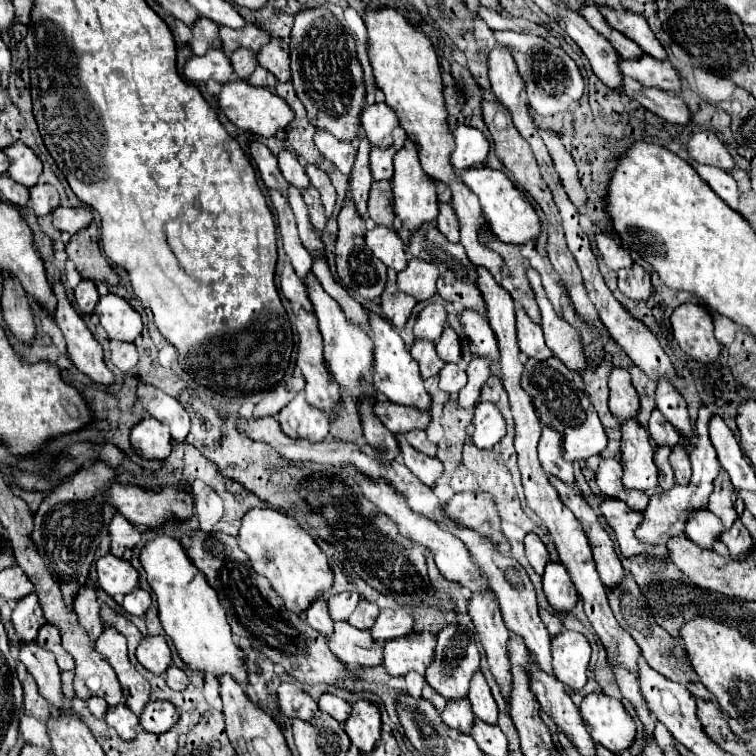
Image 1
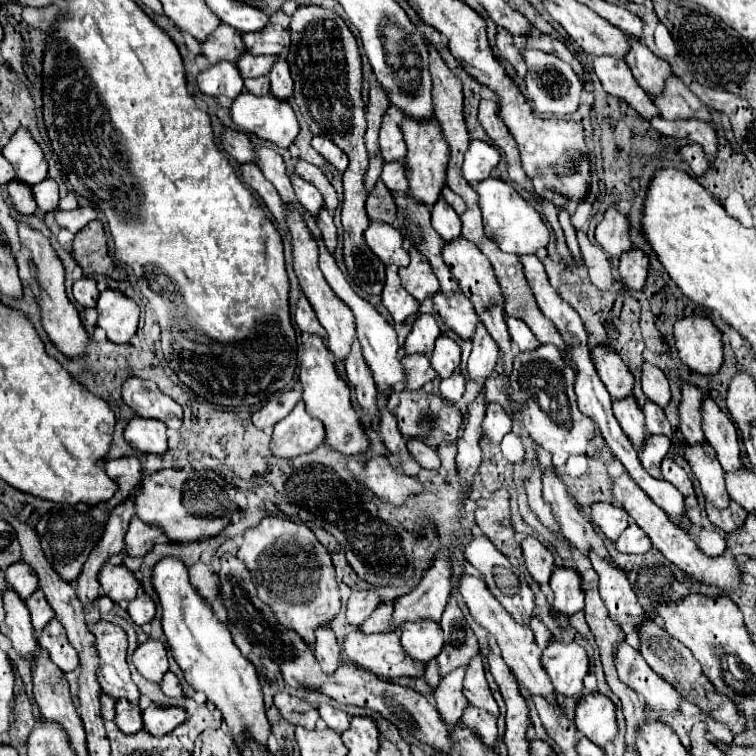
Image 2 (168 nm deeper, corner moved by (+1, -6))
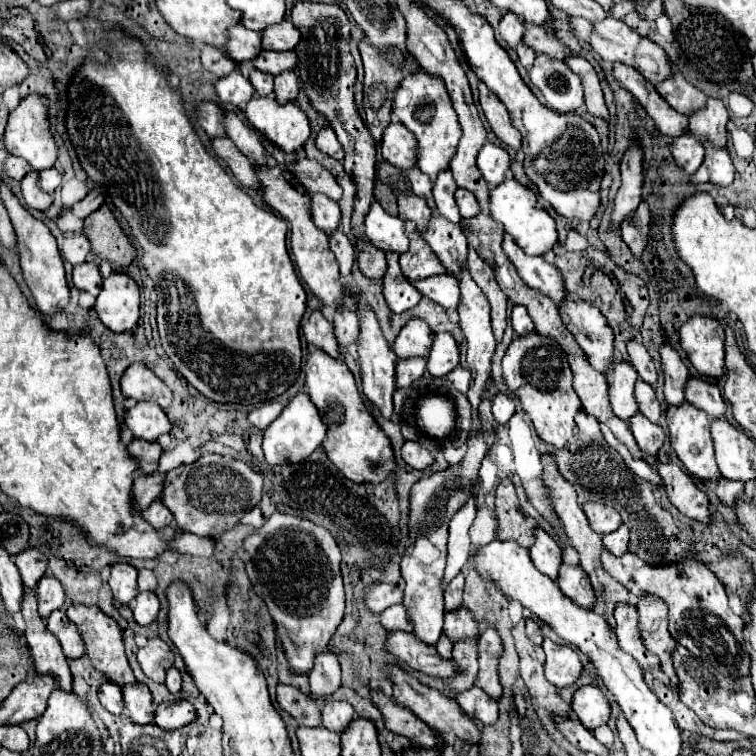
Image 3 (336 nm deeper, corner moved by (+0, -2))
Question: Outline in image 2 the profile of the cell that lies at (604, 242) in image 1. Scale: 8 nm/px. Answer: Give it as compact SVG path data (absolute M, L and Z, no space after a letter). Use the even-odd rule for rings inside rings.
M609 207L603 215L603 221L595 229L595 239L613 259L619 259L631 249L627 217L615 207Z

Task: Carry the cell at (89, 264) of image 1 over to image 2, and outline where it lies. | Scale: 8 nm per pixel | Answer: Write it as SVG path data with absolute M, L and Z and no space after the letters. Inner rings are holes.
M99 219L91 221L85 229L75 235L73 241L73 257L77 265L83 269L85 277L103 275L113 281L123 281L125 271L115 267L111 257L107 255L107 237Z

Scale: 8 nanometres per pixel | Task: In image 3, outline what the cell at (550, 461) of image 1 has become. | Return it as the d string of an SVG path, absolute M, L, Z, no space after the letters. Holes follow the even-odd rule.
M602 551L602 563L604 569L638 599L650 593L668 605L670 633L690 653L702 661L708 661L726 677L738 679L750 673L750 655L746 653L746 643L742 639L744 621L730 609L724 585L700 559L682 557L672 563L650 565L630 551L626 551L622 557Z

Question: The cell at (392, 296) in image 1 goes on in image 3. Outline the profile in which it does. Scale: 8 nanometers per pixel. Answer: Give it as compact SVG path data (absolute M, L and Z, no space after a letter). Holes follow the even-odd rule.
M386 253L388 269L384 275L384 299L394 313L402 313L418 305L422 295L406 281L398 265L398 253Z

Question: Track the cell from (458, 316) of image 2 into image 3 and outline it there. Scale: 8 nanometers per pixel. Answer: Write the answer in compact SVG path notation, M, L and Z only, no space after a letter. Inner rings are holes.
M450 273L438 275L438 277L428 277L426 281L410 281L424 297L430 297L438 305L446 309L456 309L460 301L460 289L458 289L458 279L450 277Z

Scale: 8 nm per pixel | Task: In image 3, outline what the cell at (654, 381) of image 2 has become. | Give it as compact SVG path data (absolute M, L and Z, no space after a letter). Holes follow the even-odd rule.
M630 339L630 341L626 343L626 349L628 349L628 355L630 355L630 363L632 363L634 369L638 371L638 375L640 375L646 383L654 385L656 379L658 379L658 375L656 375L654 363L652 363L646 347L644 347L638 339Z

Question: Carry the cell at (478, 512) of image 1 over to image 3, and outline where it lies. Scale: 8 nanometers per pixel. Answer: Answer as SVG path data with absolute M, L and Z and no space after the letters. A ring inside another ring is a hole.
M504 482L496 489L495 514L498 517L498 539L516 541L522 547L532 547L536 519L522 513L513 483Z

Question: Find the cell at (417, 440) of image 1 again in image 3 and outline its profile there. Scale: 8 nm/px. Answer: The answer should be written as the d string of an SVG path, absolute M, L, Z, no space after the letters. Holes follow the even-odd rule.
M406 441L402 447L402 459L414 469L426 469L434 463L434 457L428 449L424 449L418 441Z

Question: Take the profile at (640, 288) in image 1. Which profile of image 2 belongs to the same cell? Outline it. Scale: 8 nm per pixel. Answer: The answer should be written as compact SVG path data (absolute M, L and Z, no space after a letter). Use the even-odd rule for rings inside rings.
M631 249L629 253L621 255L619 275L621 275L621 281L625 283L625 287L631 291L641 291L645 285L645 279L647 279L647 267L649 267L649 261L647 261L645 253L639 249Z

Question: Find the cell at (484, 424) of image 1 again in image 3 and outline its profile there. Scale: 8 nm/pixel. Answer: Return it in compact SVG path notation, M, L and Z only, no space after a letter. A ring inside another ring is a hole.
M498 393L492 403L492 413L498 423L506 423L514 415L514 401L506 393Z

